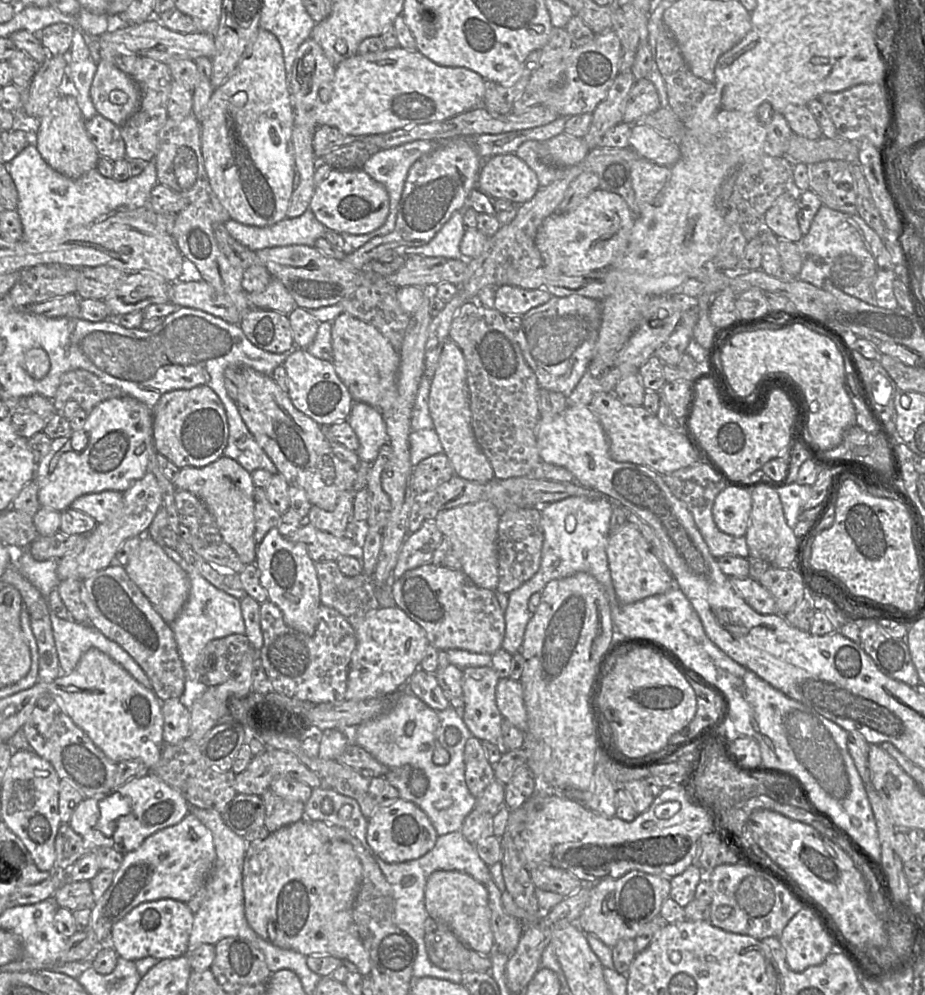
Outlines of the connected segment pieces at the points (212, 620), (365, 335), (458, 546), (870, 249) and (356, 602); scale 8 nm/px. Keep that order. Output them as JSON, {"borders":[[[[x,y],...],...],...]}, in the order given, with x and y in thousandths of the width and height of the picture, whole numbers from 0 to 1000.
{"borders":[[[[172,540],[169,544],[178,556],[200,574],[205,586],[202,605],[192,620],[184,627],[200,676],[199,695],[194,703],[197,708],[205,712],[211,703],[224,691],[215,685],[215,666],[223,648],[231,642],[250,637],[265,637],[259,602],[230,589],[209,569],[204,568],[190,552],[177,548]]],[[[369,315],[359,323],[358,344],[359,365],[381,400],[409,412],[422,411],[429,398],[430,352],[404,328],[376,315]]],[[[518,504],[474,516],[469,525],[486,544],[489,552],[498,554],[498,573],[520,591],[536,594],[538,579],[538,528],[541,514],[530,505]]],[[[889,206],[881,217],[882,219],[872,234],[872,239],[870,242],[866,242],[868,244],[865,244],[865,254],[867,249],[870,265],[865,280],[884,289],[889,289],[892,281],[897,280],[904,289],[937,306],[956,311],[969,311],[971,305],[965,290],[966,265],[949,235],[928,215],[911,214]]],[[[364,564],[344,565],[341,566],[341,570],[346,589],[347,607],[364,613],[378,625],[383,632],[395,620],[411,611],[405,599],[404,584],[394,575],[383,580],[374,579],[368,574]]]]}

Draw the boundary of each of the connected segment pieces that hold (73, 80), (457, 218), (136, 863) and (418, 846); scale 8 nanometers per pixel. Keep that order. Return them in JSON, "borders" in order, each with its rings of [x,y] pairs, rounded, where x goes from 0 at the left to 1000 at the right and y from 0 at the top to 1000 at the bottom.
{"borders":[[[[80,31],[76,49],[68,55],[72,66],[64,85],[64,96],[80,96],[90,118],[97,120],[106,115],[97,98],[97,87],[105,64],[97,54],[89,31]]],[[[506,205],[493,212],[480,225],[466,242],[454,248],[435,249],[432,254],[441,258],[455,256],[459,258],[480,258],[485,260],[499,259],[497,244],[504,232],[501,225],[501,215]]],[[[206,816],[194,827],[168,836],[147,854],[135,858],[120,889],[98,912],[95,932],[103,939],[105,955],[117,948],[122,930],[150,909],[179,903],[205,906],[225,883],[232,860],[228,835]]],[[[429,803],[409,812],[398,823],[396,845],[405,860],[418,867],[434,867],[456,861],[470,849],[474,838],[464,821],[443,805]]]]}

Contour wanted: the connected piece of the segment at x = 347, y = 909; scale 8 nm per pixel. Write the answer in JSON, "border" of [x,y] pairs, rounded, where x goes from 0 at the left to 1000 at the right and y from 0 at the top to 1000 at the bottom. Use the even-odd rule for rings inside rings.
{"border":[[[326,823],[292,837],[286,843],[267,848],[263,865],[265,922],[284,945],[330,961],[357,960],[383,969],[398,982],[401,967],[382,927],[382,910],[391,886],[391,868],[381,848],[348,842],[336,826]]]}

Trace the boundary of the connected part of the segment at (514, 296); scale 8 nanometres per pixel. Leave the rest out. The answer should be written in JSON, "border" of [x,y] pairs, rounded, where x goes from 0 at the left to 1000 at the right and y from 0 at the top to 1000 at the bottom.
{"border":[[[546,285],[535,291],[534,310],[544,317],[565,317],[590,305],[597,296],[587,290],[566,290]]]}

